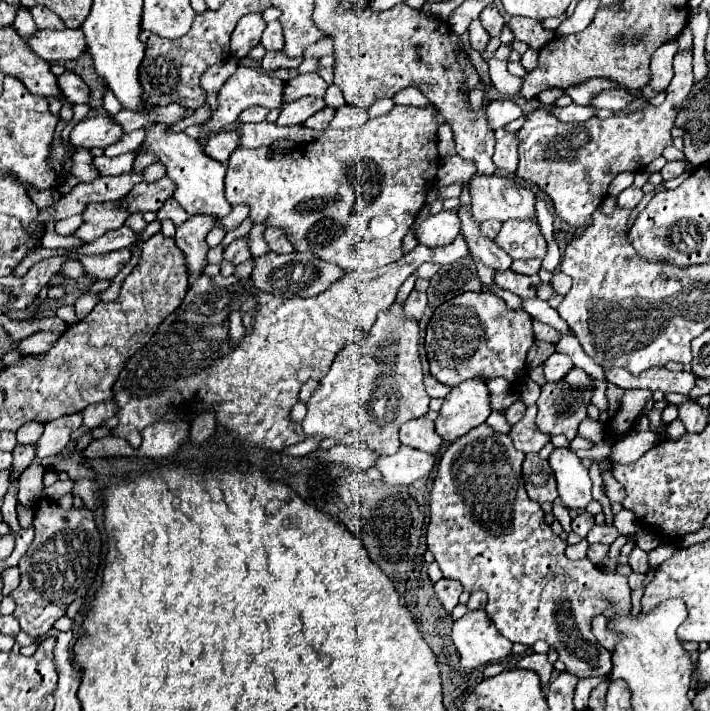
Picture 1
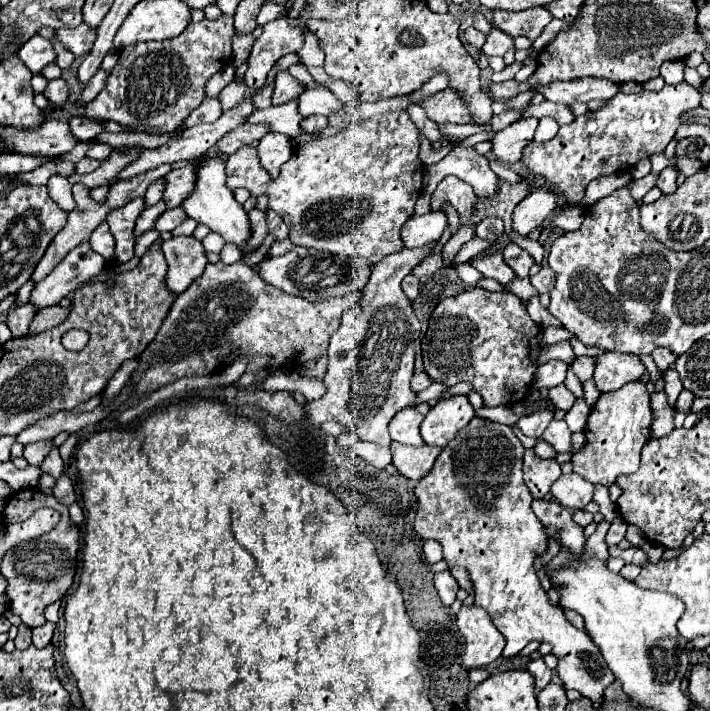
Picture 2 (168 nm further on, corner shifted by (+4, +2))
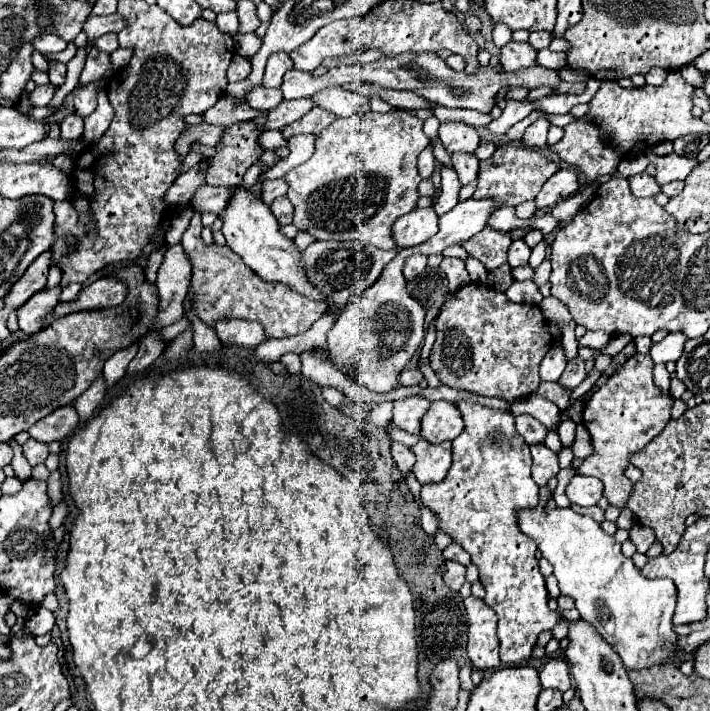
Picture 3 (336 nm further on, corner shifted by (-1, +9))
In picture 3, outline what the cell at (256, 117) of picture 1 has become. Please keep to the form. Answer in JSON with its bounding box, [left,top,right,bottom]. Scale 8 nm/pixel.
[263,51,293,87]

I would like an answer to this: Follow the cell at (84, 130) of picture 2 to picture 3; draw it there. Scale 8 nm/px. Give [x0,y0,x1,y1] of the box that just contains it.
[61,115,83,139]

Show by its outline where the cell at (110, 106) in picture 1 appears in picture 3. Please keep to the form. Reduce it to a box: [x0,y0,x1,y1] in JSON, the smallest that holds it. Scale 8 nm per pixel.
[95,33,119,53]

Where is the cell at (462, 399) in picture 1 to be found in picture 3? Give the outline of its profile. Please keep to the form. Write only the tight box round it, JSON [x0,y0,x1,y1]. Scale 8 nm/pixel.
[421,401,463,443]

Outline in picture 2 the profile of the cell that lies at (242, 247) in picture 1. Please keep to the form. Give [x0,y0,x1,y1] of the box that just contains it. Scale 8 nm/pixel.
[246,208,268,248]

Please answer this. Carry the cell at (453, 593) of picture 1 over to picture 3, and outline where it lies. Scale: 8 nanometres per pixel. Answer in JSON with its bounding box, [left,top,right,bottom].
[443,561,465,593]

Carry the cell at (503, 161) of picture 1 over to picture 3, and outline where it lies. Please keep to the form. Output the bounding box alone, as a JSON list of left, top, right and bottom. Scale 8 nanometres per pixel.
[521,115,551,149]

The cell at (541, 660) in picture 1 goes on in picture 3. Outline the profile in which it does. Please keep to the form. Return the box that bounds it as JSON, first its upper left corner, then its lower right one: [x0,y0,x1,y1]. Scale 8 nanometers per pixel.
[539,659,571,691]

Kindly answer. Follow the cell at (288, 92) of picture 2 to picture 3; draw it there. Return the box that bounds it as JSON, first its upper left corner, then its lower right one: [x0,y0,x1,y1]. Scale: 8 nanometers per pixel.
[245,87,283,111]

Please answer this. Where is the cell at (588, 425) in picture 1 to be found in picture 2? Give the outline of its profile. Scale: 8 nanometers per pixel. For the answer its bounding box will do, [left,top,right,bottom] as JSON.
[548,386,576,410]

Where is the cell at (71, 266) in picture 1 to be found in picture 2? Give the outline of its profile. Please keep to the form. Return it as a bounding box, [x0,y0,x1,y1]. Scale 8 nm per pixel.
[13,279,36,307]

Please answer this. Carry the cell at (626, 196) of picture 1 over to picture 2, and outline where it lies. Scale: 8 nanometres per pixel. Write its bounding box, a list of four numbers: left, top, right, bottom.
[628,174,658,202]

